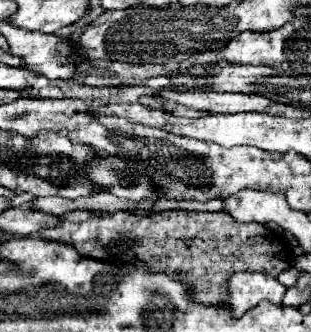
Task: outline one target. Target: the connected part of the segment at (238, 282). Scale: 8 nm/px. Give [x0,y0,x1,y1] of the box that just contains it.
[223,272,285,316]

